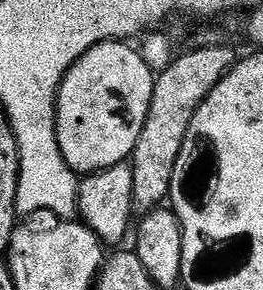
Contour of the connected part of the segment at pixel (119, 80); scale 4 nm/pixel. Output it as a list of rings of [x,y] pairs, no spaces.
[[[104,41],[95,47],[91,47],[67,71],[67,75],[62,79],[61,85],[57,89],[57,138],[59,139],[59,151],[63,151],[63,159],[67,159],[69,168],[78,175],[98,173],[101,169],[128,162],[133,156],[133,149],[136,147],[139,135],[143,131],[143,123],[147,119],[147,111],[151,107],[155,75],[149,70],[147,63],[143,63],[140,52],[134,46],[132,49],[129,45],[132,44],[125,41]]]

